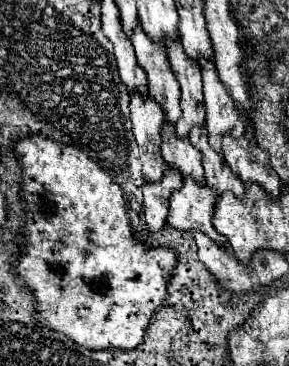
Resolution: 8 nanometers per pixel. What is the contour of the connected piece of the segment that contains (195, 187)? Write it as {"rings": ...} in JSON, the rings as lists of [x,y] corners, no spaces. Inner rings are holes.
{"rings":[[[183,178],[183,186],[175,190],[169,198],[169,216],[167,222],[177,230],[193,232],[201,230],[211,240],[225,244],[225,238],[213,228],[213,206],[217,194],[209,186],[197,184],[193,178]]]}

